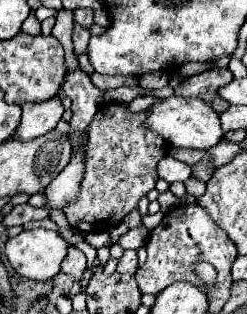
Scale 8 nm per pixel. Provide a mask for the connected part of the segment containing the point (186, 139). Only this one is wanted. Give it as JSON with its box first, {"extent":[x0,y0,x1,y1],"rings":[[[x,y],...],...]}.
{"extent":[144,96,224,150],"rings":[[[168,96],[162,100],[156,100],[148,110],[146,110],[146,120],[144,126],[158,132],[168,144],[178,146],[178,148],[198,148],[198,150],[210,150],[216,146],[222,138],[224,132],[220,128],[220,118],[210,108],[210,104],[194,98],[184,98],[184,96]]]}

